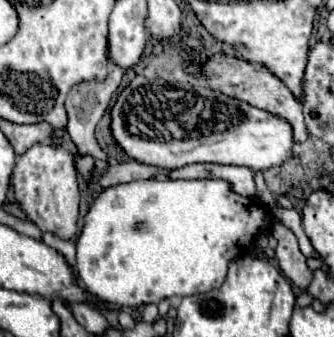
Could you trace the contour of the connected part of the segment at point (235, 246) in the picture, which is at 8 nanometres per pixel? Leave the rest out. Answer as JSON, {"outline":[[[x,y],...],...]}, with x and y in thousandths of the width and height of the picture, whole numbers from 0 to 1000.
{"outline":[[[416,534],[416,540],[386,540],[386,546],[356,546],[338,558],[308,564],[290,593],[272,605],[260,641],[254,641],[254,671],[243,700],[231,706],[231,813],[243,843],[254,849],[254,861],[278,878],[290,878],[296,890],[320,896],[320,902],[344,902],[344,908],[392,908],[410,914],[422,902],[446,902],[446,896],[482,896],[488,884],[512,884],[512,878],[578,878],[578,872],[608,872],[626,861],[644,861],[668,843],[674,813],[680,813],[680,783],[692,766],[722,760],[734,742],[746,742],[751,730],[751,706],[763,712],[769,688],[781,682],[805,682],[811,671],[811,641],[793,629],[793,617],[781,605],[769,605],[769,593],[751,593],[751,623],[746,605],[722,605],[716,576],[692,570],[686,546],[668,534]]]}

